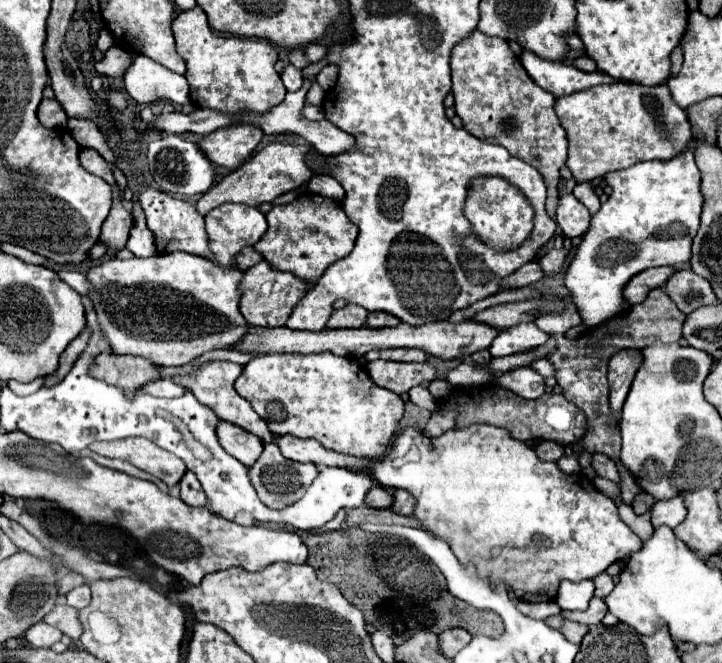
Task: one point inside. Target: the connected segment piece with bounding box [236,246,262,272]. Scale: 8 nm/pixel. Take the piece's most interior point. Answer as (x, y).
(248, 257)

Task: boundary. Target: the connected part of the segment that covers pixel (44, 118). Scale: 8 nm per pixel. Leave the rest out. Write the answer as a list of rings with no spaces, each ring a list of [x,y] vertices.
[[[44,98],[38,106],[38,120],[42,122],[44,128],[62,128],[68,122],[68,116],[64,112],[64,108],[60,108],[60,104],[56,100],[48,100]]]

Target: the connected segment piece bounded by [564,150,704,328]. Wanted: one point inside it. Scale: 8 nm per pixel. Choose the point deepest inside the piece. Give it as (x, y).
(652, 215)

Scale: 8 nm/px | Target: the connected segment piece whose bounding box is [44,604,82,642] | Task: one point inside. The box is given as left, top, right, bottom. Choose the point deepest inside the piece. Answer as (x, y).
(65, 618)

